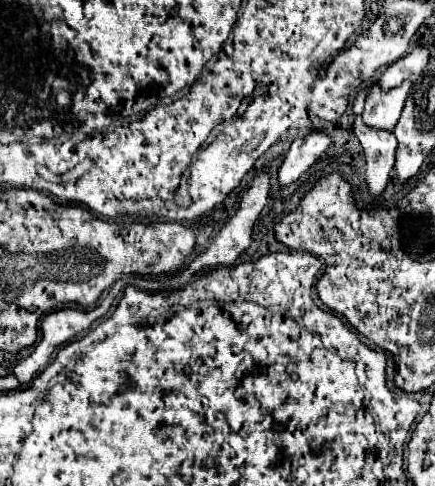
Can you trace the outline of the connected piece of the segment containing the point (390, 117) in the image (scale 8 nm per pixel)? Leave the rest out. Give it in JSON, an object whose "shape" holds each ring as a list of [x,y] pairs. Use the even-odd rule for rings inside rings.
{"shape":[[[403,82],[401,86],[389,90],[389,92],[381,92],[379,88],[371,92],[371,96],[365,100],[365,108],[363,108],[363,122],[367,126],[379,128],[379,130],[389,130],[393,132],[401,110],[405,106],[405,100],[411,92],[409,82]]]}

